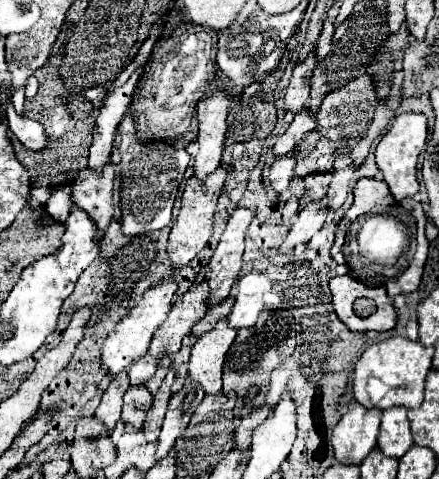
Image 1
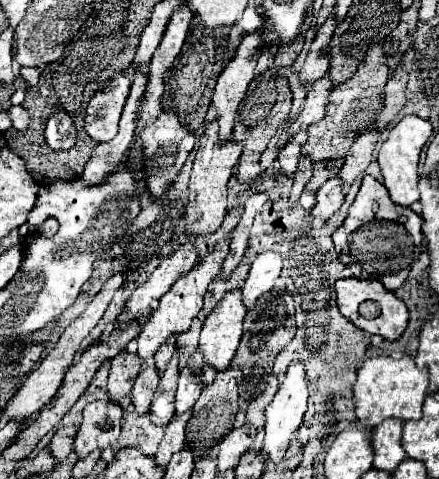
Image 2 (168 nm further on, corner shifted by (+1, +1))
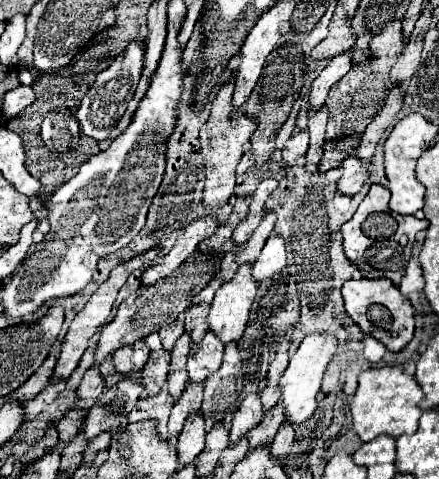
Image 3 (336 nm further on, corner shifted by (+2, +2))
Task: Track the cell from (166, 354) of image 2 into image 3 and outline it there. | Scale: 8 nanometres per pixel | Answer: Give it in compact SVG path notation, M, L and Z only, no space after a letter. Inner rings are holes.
M177 320L177 322L173 322L173 324L165 326L165 328L161 328L161 330L159 330L159 336L161 336L163 348L165 348L167 352L171 352L173 346L175 346L175 340L177 340L183 332L185 332L185 330L183 330L183 322L181 322L181 320Z

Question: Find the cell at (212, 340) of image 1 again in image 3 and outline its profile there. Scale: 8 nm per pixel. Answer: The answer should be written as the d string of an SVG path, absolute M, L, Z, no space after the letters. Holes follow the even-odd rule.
M243 264L235 278L225 282L211 302L209 330L223 342L237 342L243 336L249 310L257 292L257 284L251 276L251 266Z

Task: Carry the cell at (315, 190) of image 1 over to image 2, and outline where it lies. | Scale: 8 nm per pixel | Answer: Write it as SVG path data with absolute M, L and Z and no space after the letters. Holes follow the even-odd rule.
M344 158L318 161L313 164L313 175L306 188L317 191L328 179L335 177L342 167Z

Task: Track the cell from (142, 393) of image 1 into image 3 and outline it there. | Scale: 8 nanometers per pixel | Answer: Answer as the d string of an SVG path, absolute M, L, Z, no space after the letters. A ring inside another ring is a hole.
M167 350L151 352L151 356L141 372L141 384L149 392L149 396L159 394L159 390L163 388L163 384L167 380L167 372L169 372L169 360L171 360L171 354Z

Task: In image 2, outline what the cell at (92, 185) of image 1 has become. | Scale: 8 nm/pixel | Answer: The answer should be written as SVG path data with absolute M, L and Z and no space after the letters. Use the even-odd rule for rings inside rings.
M138 67L136 73L134 73L130 95L128 95L124 111L122 111L120 131L112 141L96 145L96 149L94 149L86 169L82 173L84 183L92 183L92 185L102 183L108 177L108 173L116 167L116 163L120 163L124 153L130 149L130 145L134 141L136 119L138 119L138 113L140 113L140 103L142 103L146 85L148 85L148 71Z

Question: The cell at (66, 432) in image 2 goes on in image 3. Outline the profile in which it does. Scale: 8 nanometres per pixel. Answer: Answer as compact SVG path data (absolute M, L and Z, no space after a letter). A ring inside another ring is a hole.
M71 408L71 410L57 422L59 442L61 442L61 444L71 442L71 440L77 436L77 432L81 430L83 420L85 420L85 412L81 412L81 410L77 410L77 408Z

